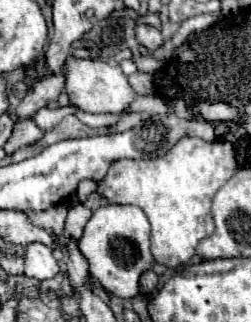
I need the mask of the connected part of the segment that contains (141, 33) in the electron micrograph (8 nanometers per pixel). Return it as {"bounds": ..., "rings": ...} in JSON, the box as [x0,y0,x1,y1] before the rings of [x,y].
{"bounds":[136,23,164,49],"rings":[[[140,23],[140,25],[136,27],[136,39],[138,39],[146,49],[158,49],[158,47],[164,43],[162,33],[160,33],[156,27],[150,27],[150,25],[144,25],[144,23]]]}

